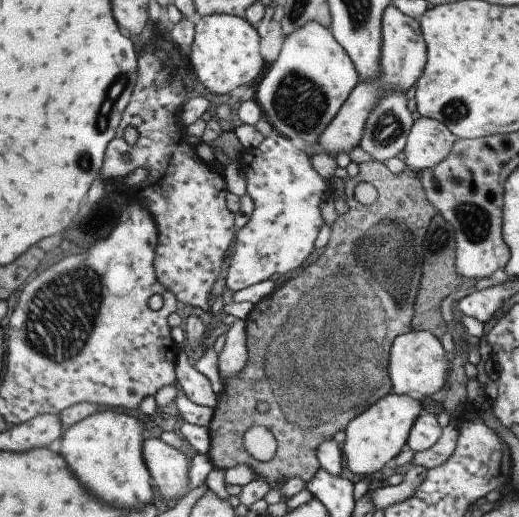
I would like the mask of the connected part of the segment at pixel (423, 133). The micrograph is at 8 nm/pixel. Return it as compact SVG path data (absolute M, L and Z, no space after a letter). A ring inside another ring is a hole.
M421 115L411 129L405 162L414 170L431 168L449 154L456 138L443 123Z

